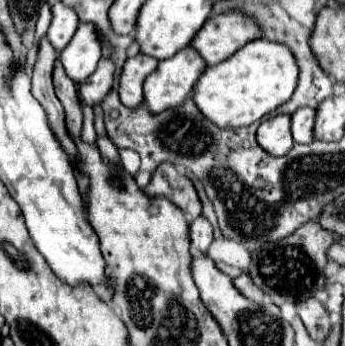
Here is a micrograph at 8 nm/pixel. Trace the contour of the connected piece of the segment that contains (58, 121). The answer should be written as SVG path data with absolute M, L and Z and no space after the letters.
M41 39L41 47L39 47L39 57L31 75L31 83L33 83L33 97L43 105L43 109L47 111L49 117L49 125L53 127L53 133L57 135L57 139L61 141L63 149L67 151L71 163L73 163L73 155L75 155L75 145L73 139L69 137L67 129L65 129L65 115L63 115L63 105L57 99L55 91L53 91L53 81L51 81L51 73L53 73L53 65L55 65L55 49L53 45L45 39Z

